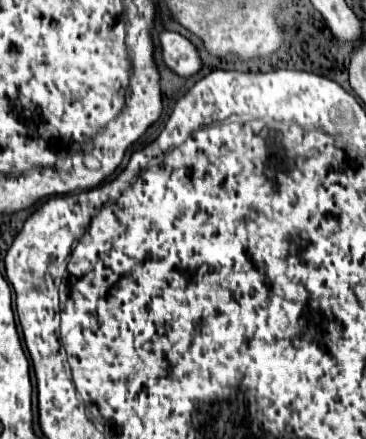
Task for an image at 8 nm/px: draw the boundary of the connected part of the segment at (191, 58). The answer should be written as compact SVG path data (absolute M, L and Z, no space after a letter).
M163 32L159 36L163 62L179 76L193 76L201 70L203 62L199 58L199 50L177 32Z

